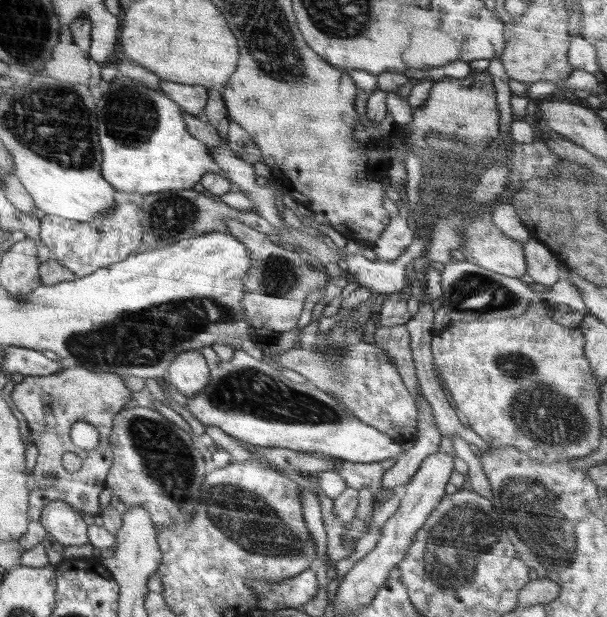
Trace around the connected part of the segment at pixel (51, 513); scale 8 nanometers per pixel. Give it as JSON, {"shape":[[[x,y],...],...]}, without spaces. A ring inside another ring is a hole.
{"shape":[[[51,501],[42,510],[39,522],[63,546],[87,544],[87,523],[83,514],[63,501]]]}

